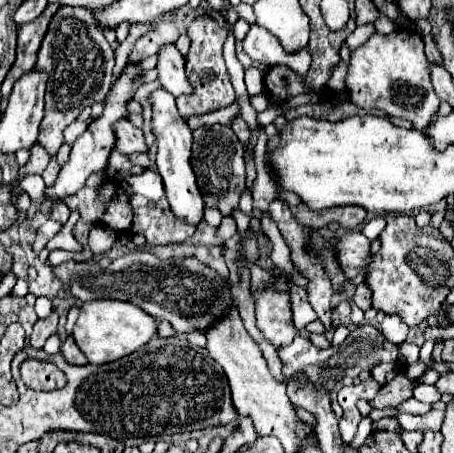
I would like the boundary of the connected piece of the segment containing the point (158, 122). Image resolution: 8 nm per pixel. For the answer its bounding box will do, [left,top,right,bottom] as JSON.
[150,88,204,226]

